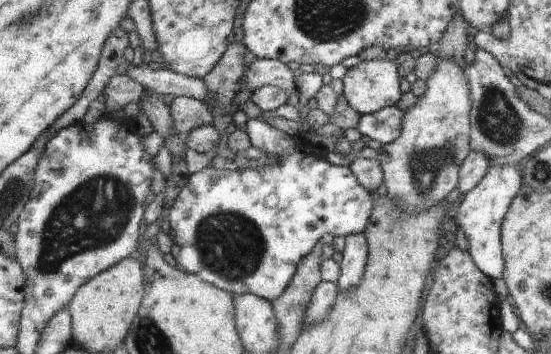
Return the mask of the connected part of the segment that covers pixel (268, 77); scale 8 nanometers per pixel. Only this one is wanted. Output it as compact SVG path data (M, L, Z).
M255 57L241 84L245 84L252 93L266 85L276 85L291 93L296 88L296 76L282 61Z

